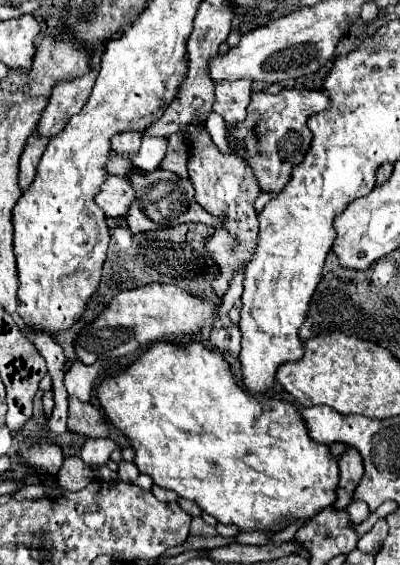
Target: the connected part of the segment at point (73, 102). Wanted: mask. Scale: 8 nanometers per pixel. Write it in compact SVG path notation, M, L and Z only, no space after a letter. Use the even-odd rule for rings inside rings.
M93 68L89 74L75 78L73 82L59 82L59 86L55 86L53 90L53 98L43 110L43 116L37 126L37 134L47 138L61 134L67 122L71 120L71 116L85 106L91 88L95 84L95 78L97 78L97 70Z

